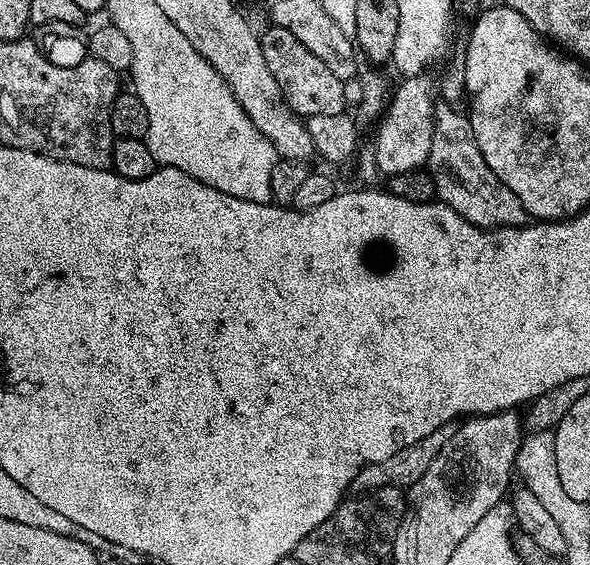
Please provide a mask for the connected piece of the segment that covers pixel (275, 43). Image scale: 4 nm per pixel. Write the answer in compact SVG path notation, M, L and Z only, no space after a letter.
M270 24L266 33L260 34L263 59L267 59L267 68L275 75L275 83L279 83L285 103L298 117L308 119L311 115L339 115L346 112L347 106L343 87L345 82L323 63L323 59L311 55L289 29Z

